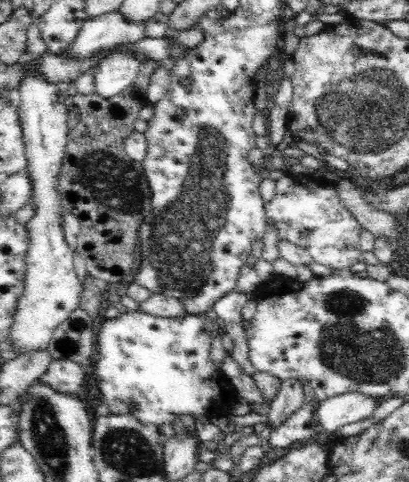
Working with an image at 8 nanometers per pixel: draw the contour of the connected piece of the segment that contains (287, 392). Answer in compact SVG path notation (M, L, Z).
M293 378L282 381L277 395L269 402L266 424L279 427L297 408L304 404L303 383Z

